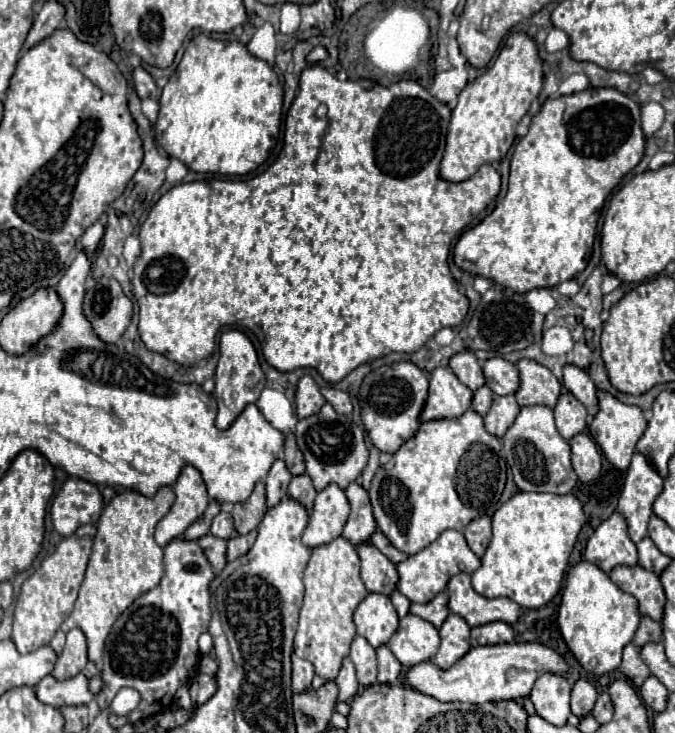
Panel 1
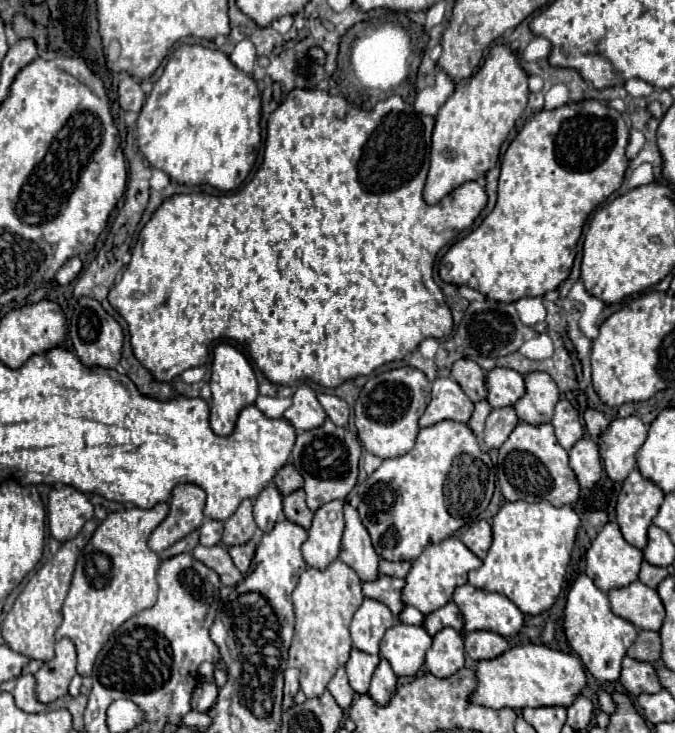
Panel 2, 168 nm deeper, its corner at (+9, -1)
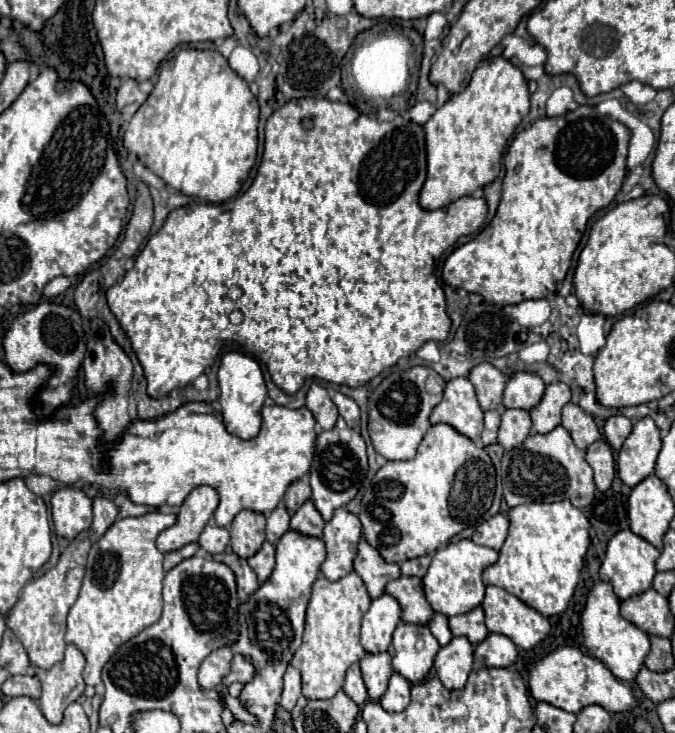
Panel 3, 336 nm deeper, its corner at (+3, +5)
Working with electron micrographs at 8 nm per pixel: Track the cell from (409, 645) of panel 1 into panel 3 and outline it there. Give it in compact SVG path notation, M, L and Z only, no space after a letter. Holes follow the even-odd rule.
M400 622L394 630L388 654L392 658L394 672L400 672L400 676L404 676L410 684L420 684L420 680L430 676L438 650L440 644L428 626Z

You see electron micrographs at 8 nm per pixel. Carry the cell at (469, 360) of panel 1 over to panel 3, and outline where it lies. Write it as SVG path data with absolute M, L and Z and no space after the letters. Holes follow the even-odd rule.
M482 362L470 372L468 380L474 384L480 408L484 412L496 410L502 406L502 394L504 394L504 386L508 378L498 368L494 368L488 362Z

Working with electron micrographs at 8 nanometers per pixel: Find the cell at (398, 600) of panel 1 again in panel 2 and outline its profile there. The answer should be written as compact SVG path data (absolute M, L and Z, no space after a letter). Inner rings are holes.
M404 606L400 612L398 612L398 616L396 616L400 622L404 622L404 624L422 624L424 622L424 614L420 612L420 610L416 610L416 608L412 608L412 606Z

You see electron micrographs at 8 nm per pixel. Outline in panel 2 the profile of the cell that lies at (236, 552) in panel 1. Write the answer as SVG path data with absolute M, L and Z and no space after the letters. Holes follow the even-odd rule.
M258 532L250 542L228 548L228 554L230 554L232 562L234 562L234 566L236 566L240 572L248 572L250 560L252 560L252 556L254 556L254 548L256 548L256 544L258 544L258 538L260 538L260 532Z

